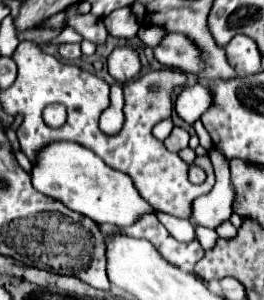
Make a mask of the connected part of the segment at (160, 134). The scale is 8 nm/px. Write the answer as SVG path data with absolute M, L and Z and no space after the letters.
M168 118L168 120L162 120L162 122L158 122L156 126L154 126L154 130L152 130L152 134L156 136L156 140L160 140L160 142L164 142L166 138L168 138L168 134L172 132L172 120Z

